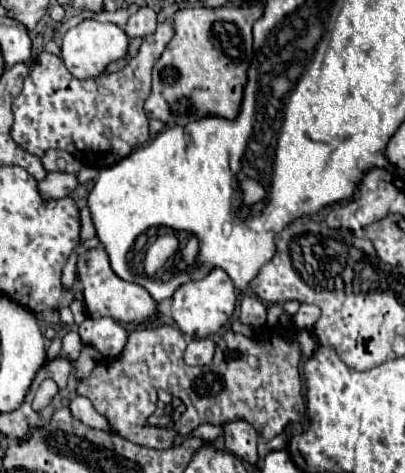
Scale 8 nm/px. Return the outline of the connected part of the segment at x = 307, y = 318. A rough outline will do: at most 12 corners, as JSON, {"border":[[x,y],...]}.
{"border":[[302,303],[294,323],[310,329],[320,319],[318,305]]}

